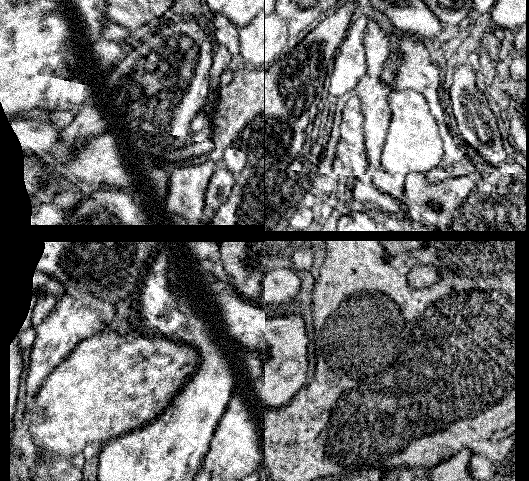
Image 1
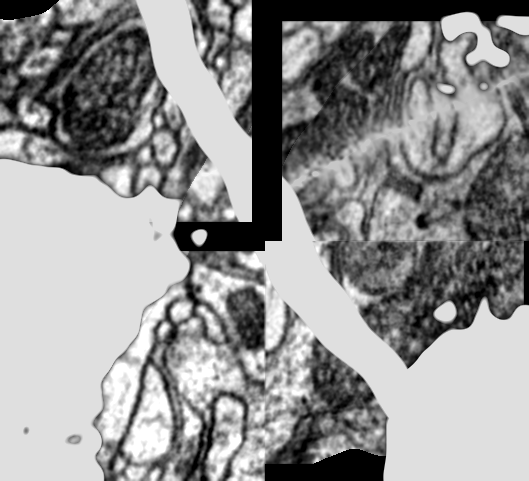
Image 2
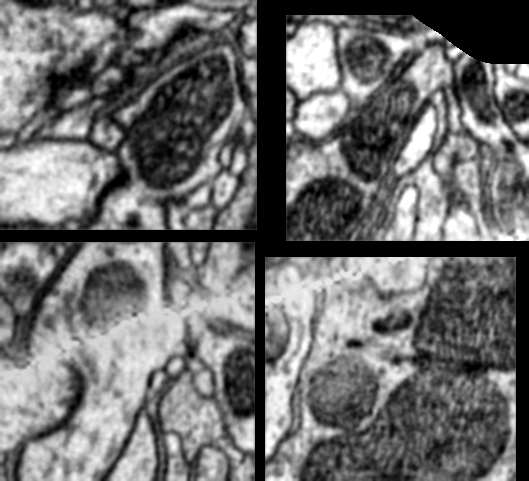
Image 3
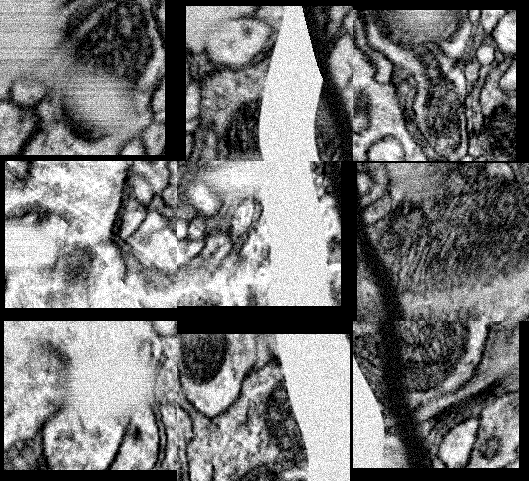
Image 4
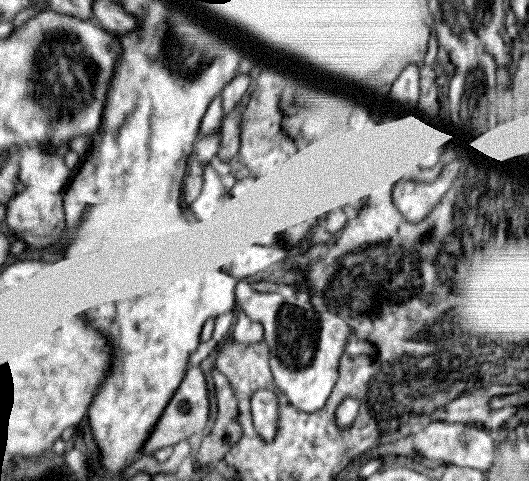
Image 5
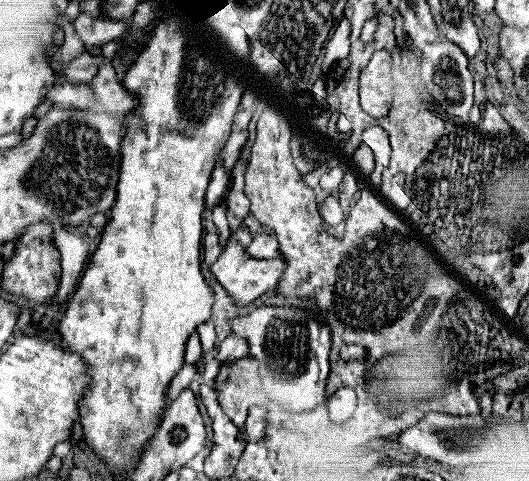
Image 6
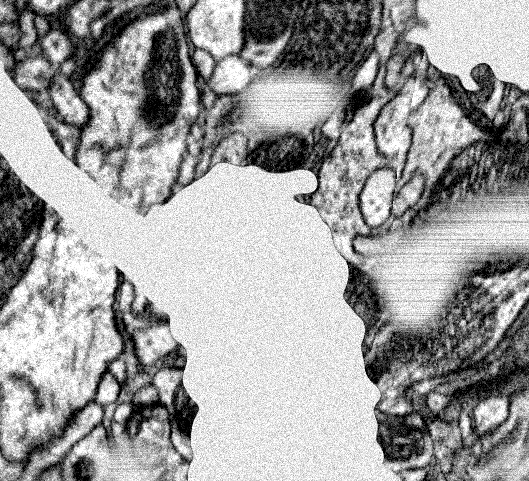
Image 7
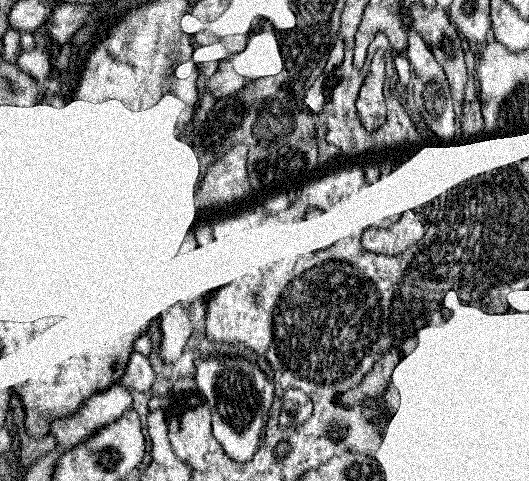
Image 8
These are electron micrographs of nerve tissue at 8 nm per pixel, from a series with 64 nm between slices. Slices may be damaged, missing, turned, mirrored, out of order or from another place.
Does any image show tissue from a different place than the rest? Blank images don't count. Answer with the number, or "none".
none

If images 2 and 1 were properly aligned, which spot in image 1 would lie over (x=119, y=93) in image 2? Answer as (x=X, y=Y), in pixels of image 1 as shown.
(x=159, y=93)

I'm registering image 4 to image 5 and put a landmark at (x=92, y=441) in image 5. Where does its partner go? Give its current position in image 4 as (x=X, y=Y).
(x=49, y=455)

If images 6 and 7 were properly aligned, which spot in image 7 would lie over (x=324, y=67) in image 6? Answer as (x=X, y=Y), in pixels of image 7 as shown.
(x=347, y=98)

